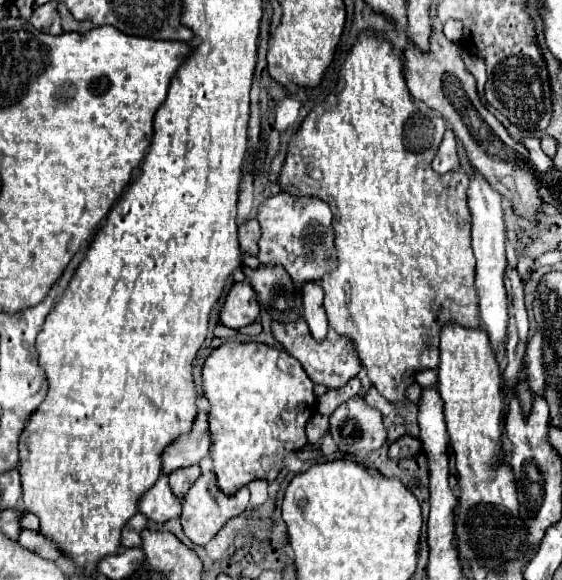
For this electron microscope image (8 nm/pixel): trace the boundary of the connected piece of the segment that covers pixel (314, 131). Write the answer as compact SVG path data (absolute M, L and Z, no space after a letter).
M363 32L355 46L351 48L341 72L339 72L337 88L327 96L327 100L319 106L315 106L309 116L303 120L299 132L289 142L289 152L285 166L279 176L279 184L285 192L293 196L313 196L321 198L331 206L333 212L333 228L335 228L335 248L339 264L333 272L325 274L325 278L319 282L325 292L325 312L329 318L329 324L339 332L345 334L353 346L357 346L357 356L361 358L361 366L367 370L373 386L377 392L387 398L391 404L407 406L407 386L413 382L415 374L421 370L435 370L439 366L439 332L447 324L459 324L465 328L479 328L479 306L477 306L477 292L473 286L475 278L475 258L471 250L471 214L467 204L467 188L469 188L469 176L461 170L449 172L449 174L437 174L431 168L431 160L435 156L437 146L441 144L443 132L445 132L445 120L431 108L427 108L421 102L415 102L409 94L403 64L395 56L389 42Z

